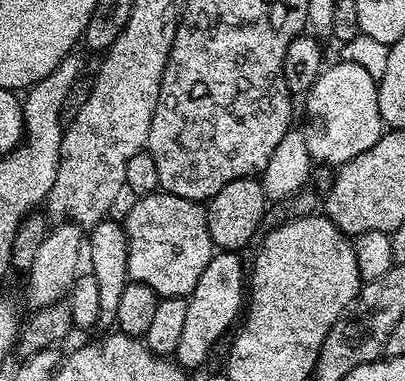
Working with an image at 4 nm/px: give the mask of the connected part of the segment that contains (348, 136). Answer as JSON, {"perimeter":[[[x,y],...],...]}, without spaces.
{"perimeter":[[[337,62],[334,66],[326,65],[322,69],[315,84],[303,98],[305,118],[309,121],[305,136],[307,152],[313,157],[314,163],[328,164],[333,168],[339,167],[347,160],[359,156],[359,152],[367,152],[367,148],[371,148],[371,144],[380,140],[383,133],[383,123],[379,112],[378,85],[379,82],[375,74],[357,62]]]}

